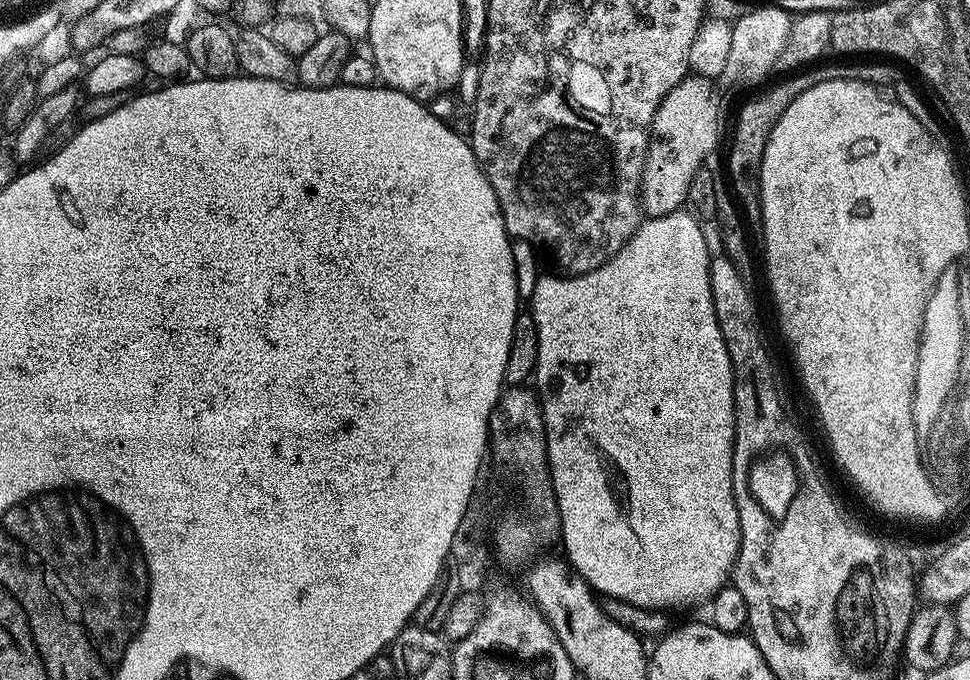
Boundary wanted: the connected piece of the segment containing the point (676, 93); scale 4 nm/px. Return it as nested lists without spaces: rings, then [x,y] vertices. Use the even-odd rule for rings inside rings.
[[[701,74],[685,76],[678,86],[666,94],[660,104],[650,129],[651,139],[648,141],[648,157],[644,163],[644,183],[642,185],[642,204],[649,217],[666,216],[677,211],[680,203],[688,199],[691,179],[699,168],[705,167],[708,155],[716,148],[720,140],[720,104],[716,101],[716,84]]]

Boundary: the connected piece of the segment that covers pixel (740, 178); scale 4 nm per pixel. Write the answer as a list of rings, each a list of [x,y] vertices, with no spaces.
[[[876,62],[880,64],[820,64],[817,68],[808,68],[805,72],[800,72],[797,76],[792,76],[789,80],[784,80],[781,84],[776,84],[773,88],[768,88],[765,92],[760,92],[757,96],[749,98],[744,103],[734,124],[734,134],[730,144],[728,154],[728,172],[726,171],[729,185],[733,195],[739,200],[747,221],[760,220],[760,171],[762,170],[762,158],[766,151],[766,142],[770,138],[770,130],[782,118],[786,106],[794,102],[798,94],[810,90],[810,86],[818,86],[818,82],[827,80],[861,80],[867,84],[877,86],[891,85],[902,75],[901,69],[892,62]]]

